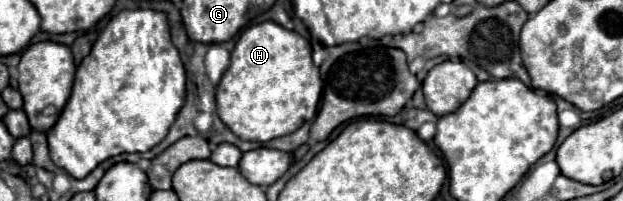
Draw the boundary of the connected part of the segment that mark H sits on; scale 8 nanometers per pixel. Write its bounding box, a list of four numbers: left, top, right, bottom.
[217,20,323,142]

